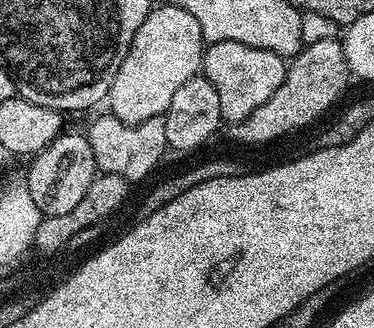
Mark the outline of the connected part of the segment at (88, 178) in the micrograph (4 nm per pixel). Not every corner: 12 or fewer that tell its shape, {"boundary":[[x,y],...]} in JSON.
{"boundary":[[70,132],[28,163],[44,216],[69,214],[97,175],[86,135]]}

